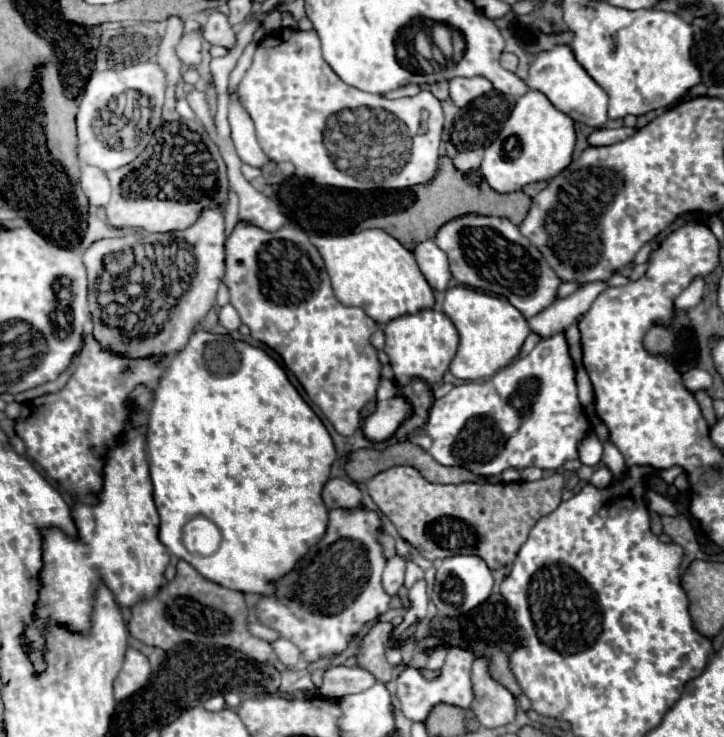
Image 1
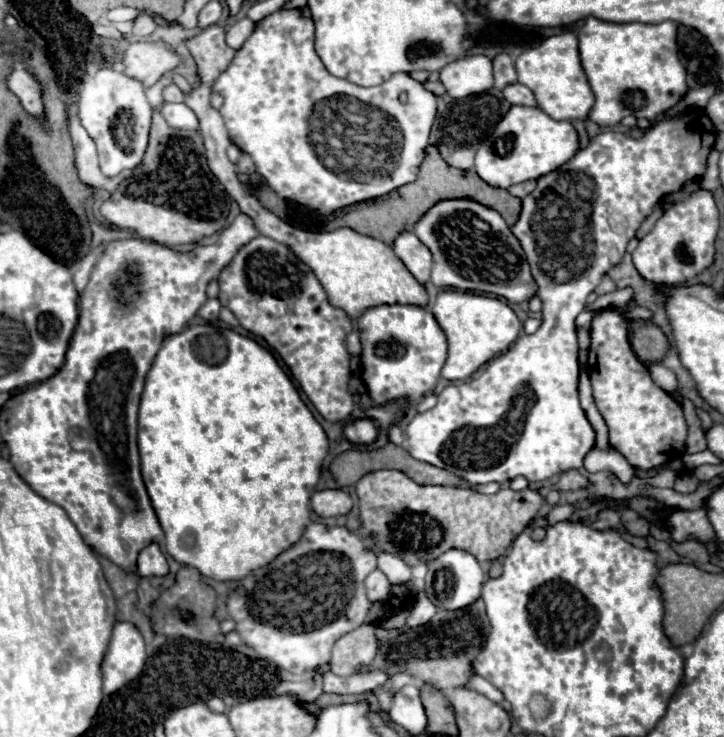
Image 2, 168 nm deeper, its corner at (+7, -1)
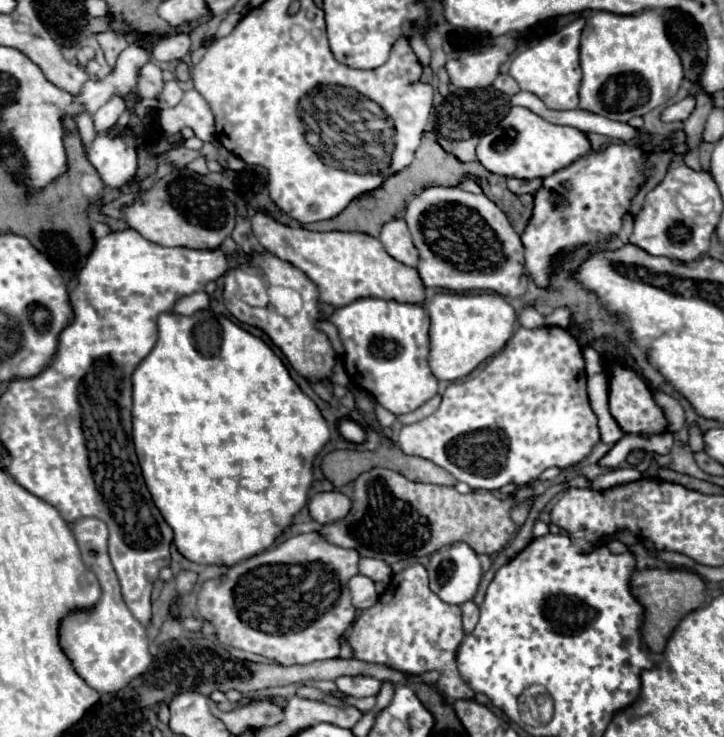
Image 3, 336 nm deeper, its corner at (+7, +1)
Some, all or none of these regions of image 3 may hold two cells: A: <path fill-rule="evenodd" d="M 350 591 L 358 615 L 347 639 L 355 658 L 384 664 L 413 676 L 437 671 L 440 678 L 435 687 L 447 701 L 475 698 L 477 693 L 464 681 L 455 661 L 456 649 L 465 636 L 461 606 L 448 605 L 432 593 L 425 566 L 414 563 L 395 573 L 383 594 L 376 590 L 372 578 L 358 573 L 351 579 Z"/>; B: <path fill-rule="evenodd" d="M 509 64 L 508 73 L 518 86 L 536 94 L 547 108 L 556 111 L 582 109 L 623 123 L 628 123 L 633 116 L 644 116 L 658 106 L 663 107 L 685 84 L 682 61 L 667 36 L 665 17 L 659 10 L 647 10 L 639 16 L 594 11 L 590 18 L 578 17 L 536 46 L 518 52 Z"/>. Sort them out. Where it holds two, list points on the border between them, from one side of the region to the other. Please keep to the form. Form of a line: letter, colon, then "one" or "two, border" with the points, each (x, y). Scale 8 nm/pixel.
A: two, border (381, 594), (373, 605), (358, 612)
B: two, border (585, 19), (579, 39), (579, 65), (581, 70), (581, 81), (578, 91), (579, 108)

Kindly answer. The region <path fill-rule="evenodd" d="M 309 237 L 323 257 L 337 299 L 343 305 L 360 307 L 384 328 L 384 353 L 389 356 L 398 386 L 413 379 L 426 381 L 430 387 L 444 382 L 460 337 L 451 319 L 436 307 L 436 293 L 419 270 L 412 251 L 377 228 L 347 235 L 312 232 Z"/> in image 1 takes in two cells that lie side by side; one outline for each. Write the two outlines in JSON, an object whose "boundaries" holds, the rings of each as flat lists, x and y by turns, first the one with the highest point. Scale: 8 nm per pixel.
{"boundaries":[[[366,229,347,235,312,232,309,237,323,257,337,299,343,305,360,307,379,327,399,316,436,307,436,293,419,270,412,251,386,231]],[[440,308,425,309,410,315,402,315,384,325,384,353,389,356,394,381,399,387,407,385,413,379,426,381,435,387,449,375,451,360,454,359,460,342,457,328]]]}

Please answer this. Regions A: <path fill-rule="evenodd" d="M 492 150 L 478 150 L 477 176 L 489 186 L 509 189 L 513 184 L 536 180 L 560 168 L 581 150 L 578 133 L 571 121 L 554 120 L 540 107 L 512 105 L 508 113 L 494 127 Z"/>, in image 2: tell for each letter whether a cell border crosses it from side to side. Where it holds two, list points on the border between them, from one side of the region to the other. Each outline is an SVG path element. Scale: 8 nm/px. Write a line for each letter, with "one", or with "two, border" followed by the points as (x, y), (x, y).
A: one

